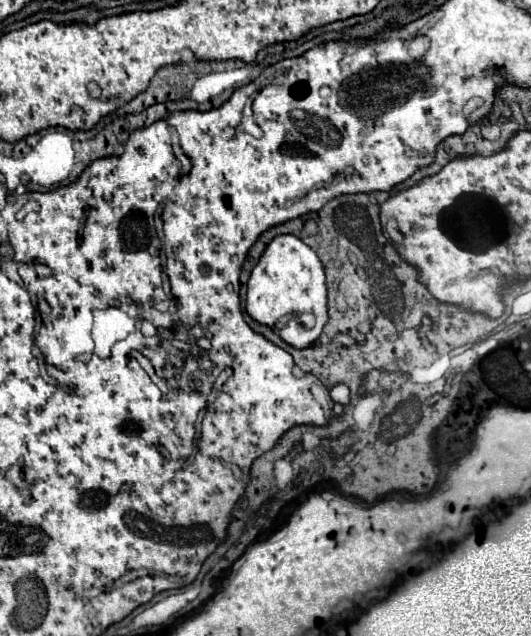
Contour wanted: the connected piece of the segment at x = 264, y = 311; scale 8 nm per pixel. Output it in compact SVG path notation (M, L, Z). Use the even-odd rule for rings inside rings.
M292 234L276 236L266 246L248 280L246 312L250 314L250 318L272 328L292 348L304 350L318 340L320 330L328 322L326 302L328 302L326 272L316 252L310 246L306 246L298 236ZM300 312L316 312L316 326L312 330L304 330L298 324L296 316Z

